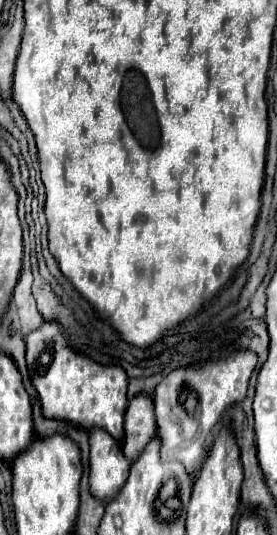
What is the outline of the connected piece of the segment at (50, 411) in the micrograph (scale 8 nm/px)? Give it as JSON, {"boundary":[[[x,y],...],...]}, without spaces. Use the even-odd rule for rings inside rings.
{"boundary":[[[57,319],[43,321],[41,327],[37,327],[35,331],[31,331],[25,337],[25,345],[27,345],[27,369],[31,375],[31,381],[41,397],[45,417],[65,419],[65,421],[77,423],[85,429],[99,427],[117,441],[123,437],[123,415],[127,409],[127,373],[121,369],[121,366],[99,365],[93,359],[74,351],[67,335],[63,333],[63,325]]]}

